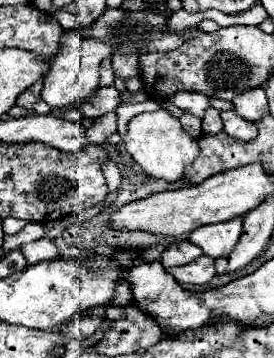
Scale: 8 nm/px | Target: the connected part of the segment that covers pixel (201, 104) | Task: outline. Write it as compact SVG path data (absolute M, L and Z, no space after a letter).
M179 92L179 94L175 94L173 100L161 102L161 104L163 104L163 106L175 104L177 108L181 108L181 110L185 110L185 112L191 112L191 114L197 116L197 118L203 118L203 116L205 116L205 110L211 106L211 104L209 104L209 98L207 98L207 96L201 96L201 94L197 94L197 92Z

